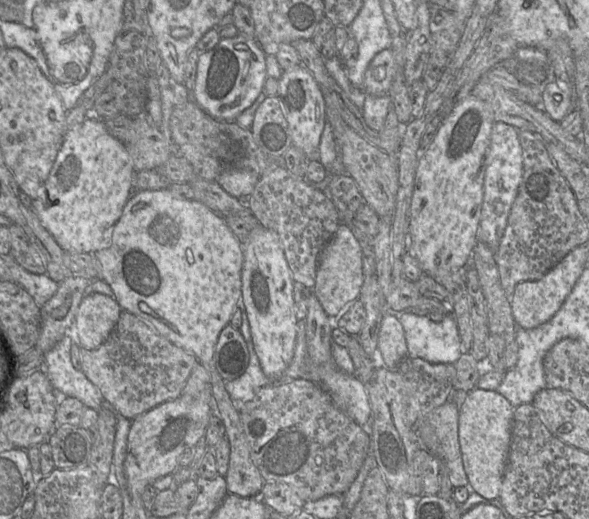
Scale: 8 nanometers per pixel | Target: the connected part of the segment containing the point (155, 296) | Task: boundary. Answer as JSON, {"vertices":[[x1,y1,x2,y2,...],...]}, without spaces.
{"vertices":[[166,188,132,193,114,227,110,246,94,255,100,264,100,278,109,284,122,310,143,319,174,345,193,354,208,371,212,415,222,419,230,444,229,467,225,475,227,492,244,498,260,498,265,481,251,460,238,406,227,393,226,381,219,375,214,363,219,334,229,324,242,294,243,245,221,215,196,200,177,198]]}

